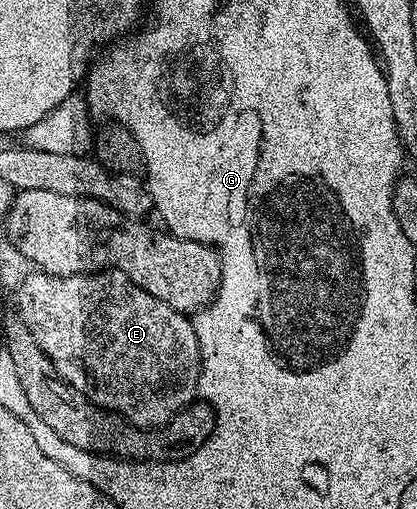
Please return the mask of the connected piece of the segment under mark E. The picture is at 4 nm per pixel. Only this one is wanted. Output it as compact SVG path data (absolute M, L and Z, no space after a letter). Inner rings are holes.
M108 268L105 272L87 272L81 276L48 276L44 272L34 270L24 278L24 282L20 283L16 297L18 297L18 309L16 309L18 319L24 322L24 326L28 326L32 338L36 338L40 350L44 350L44 354L52 362L59 376L67 380L76 391L84 394L96 406L120 414L128 422L141 428L161 428L181 408L187 408L189 404L195 403L198 396L198 375L202 369L202 359L193 323L183 313L172 310L172 306L160 302L160 298L152 298L148 290L140 290L140 286L136 286L136 282L132 282L132 278L128 278L122 272Z

